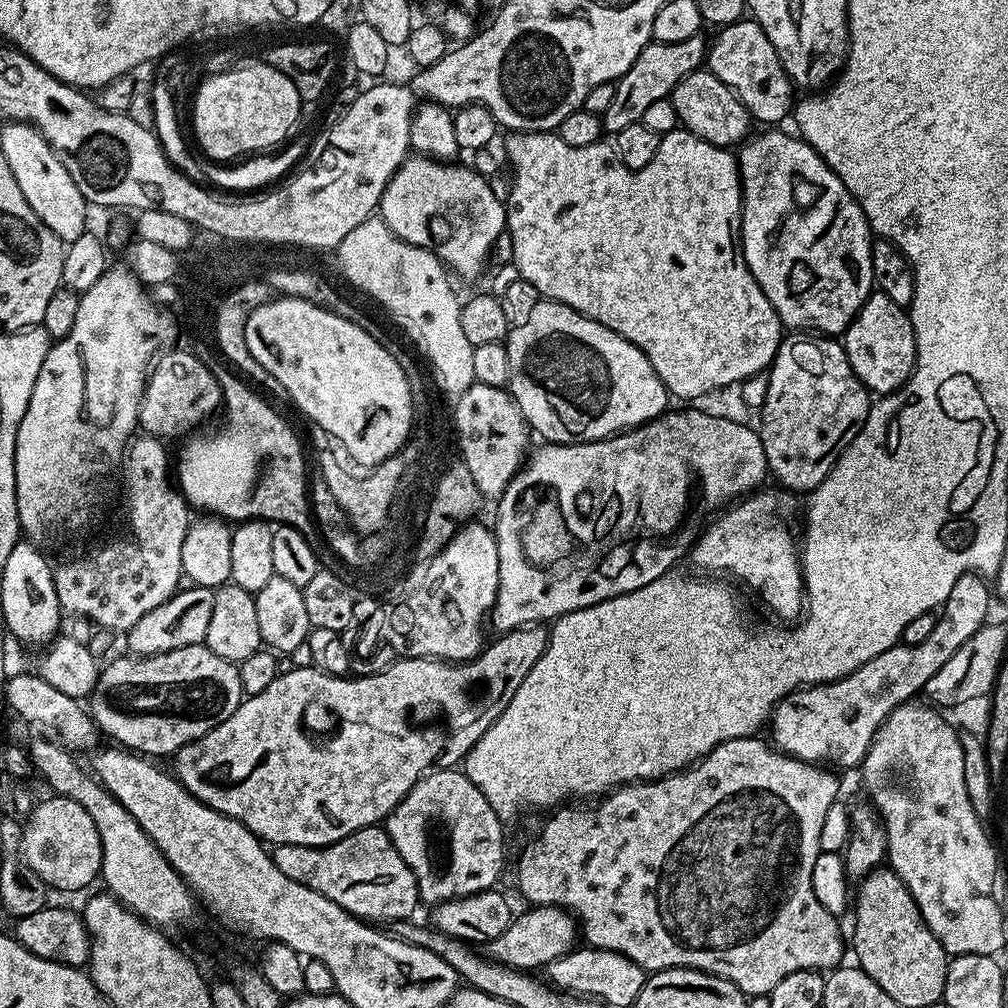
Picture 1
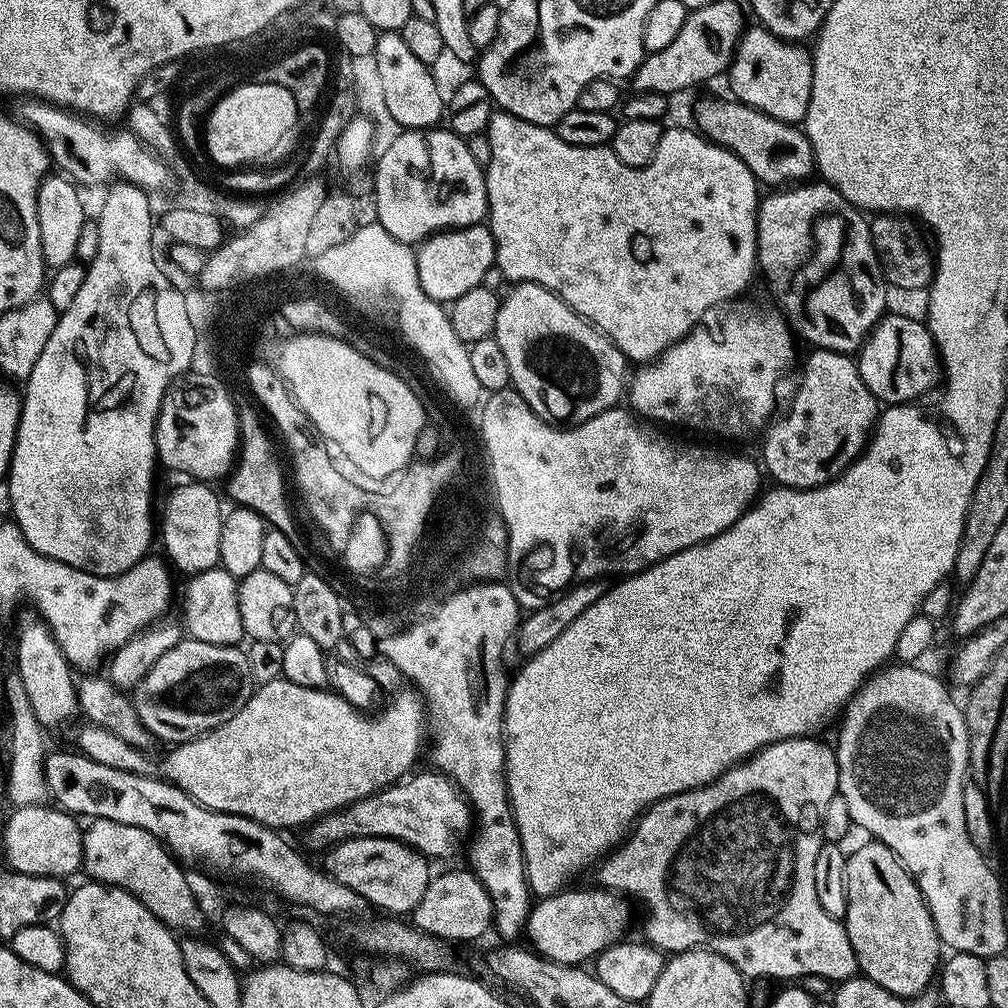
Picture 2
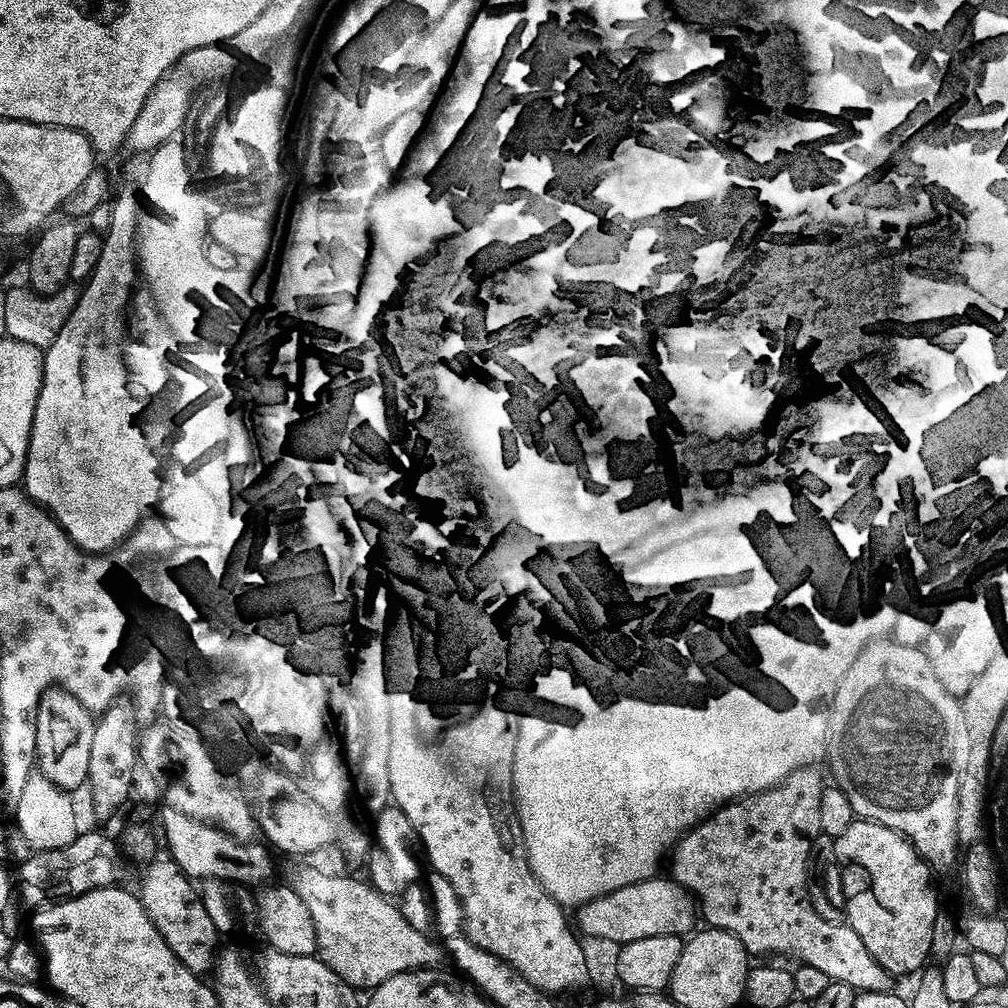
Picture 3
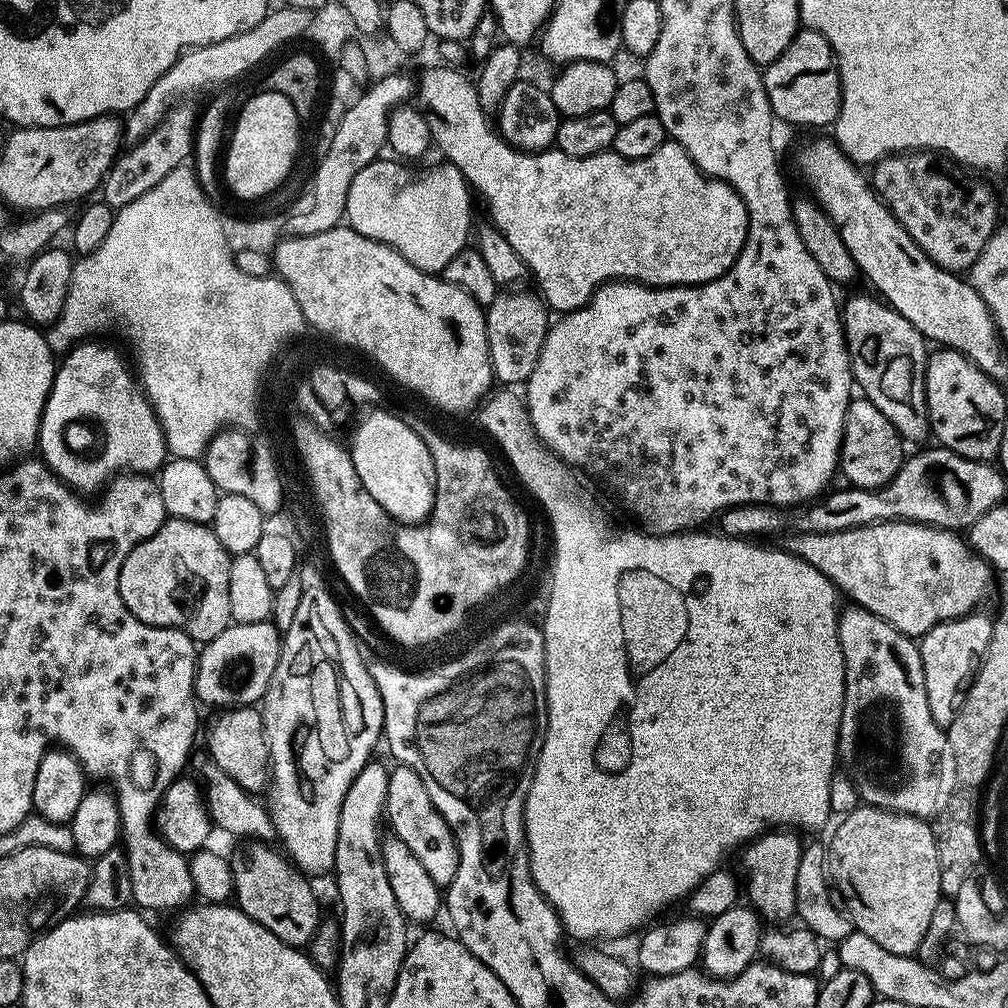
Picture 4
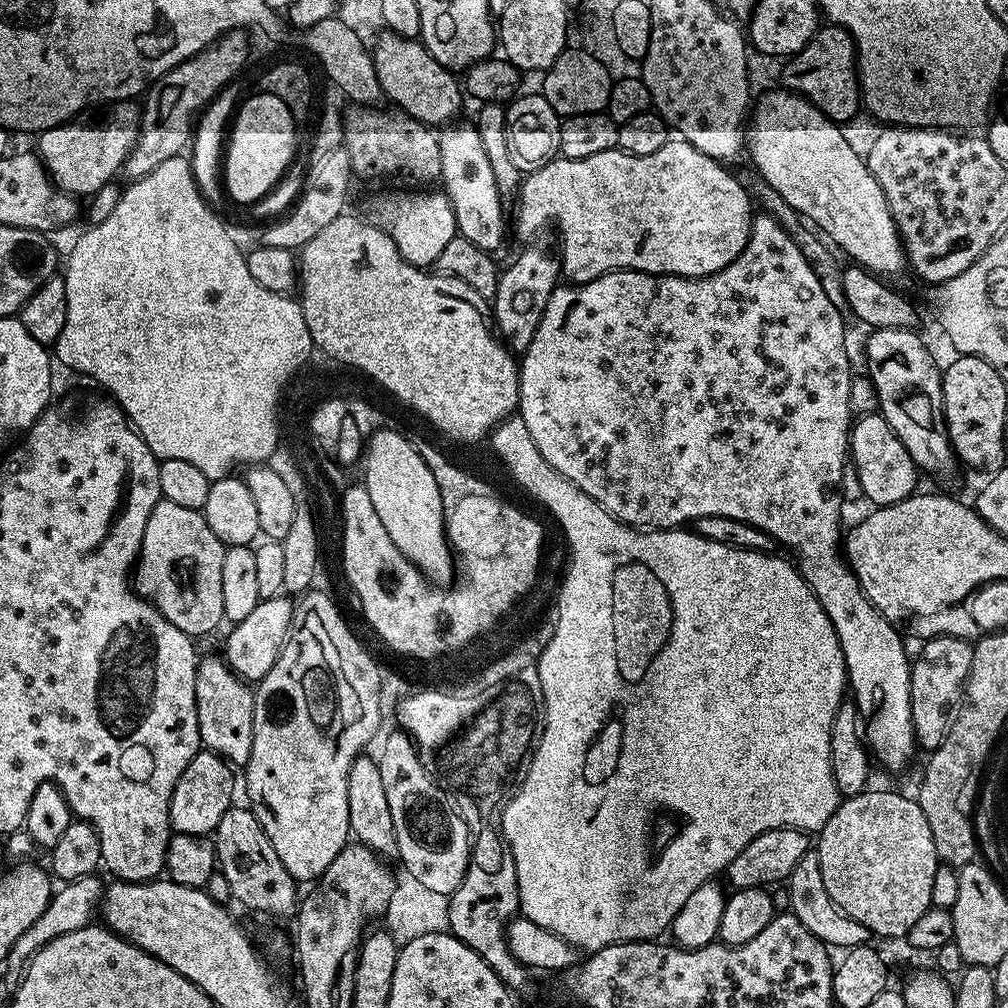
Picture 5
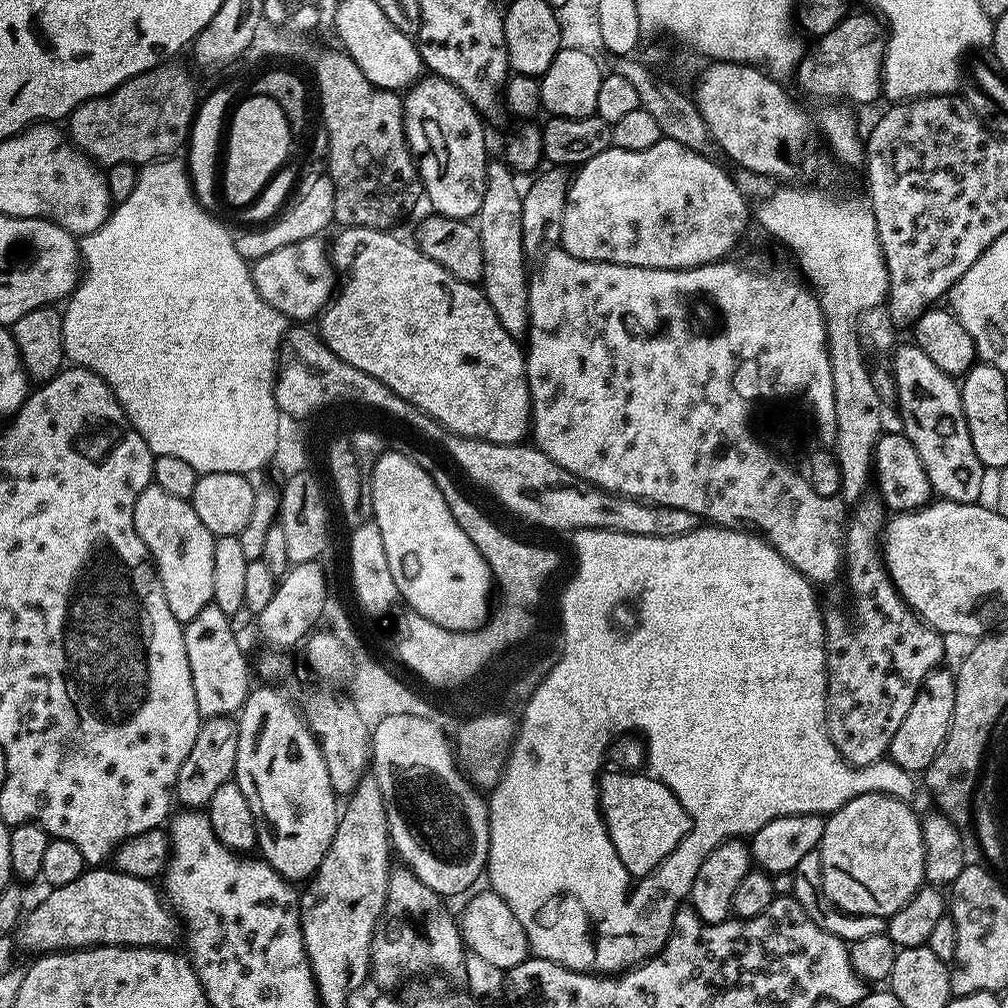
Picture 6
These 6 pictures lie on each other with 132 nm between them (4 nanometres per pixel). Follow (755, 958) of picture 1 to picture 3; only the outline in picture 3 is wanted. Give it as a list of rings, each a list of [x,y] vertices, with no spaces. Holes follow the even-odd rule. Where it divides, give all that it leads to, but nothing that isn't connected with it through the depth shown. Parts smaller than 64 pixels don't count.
[[[815,767],[805,768],[789,776],[783,780],[781,784],[775,784],[773,788],[768,788],[765,792],[755,792],[752,796],[746,796],[743,800],[735,801],[717,811],[708,817],[707,820],[701,821],[681,840],[676,841],[671,853],[672,860],[671,879],[681,884],[689,892],[693,893],[698,901],[698,912],[702,917],[703,923],[710,928],[725,928],[730,934],[734,934],[734,938],[738,938],[742,942],[742,946],[750,954],[756,952],[760,956],[764,956],[767,952],[777,952],[780,956],[793,956],[796,960],[801,960],[804,964],[809,964],[816,972],[828,976],[829,981],[845,984],[851,988],[855,988],[857,993],[862,992],[891,992],[893,991],[894,977],[892,973],[887,972],[882,965],[874,958],[874,954],[870,954],[870,950],[866,950],[866,942],[862,942],[862,938],[858,938],[858,934],[846,922],[835,924],[834,922],[826,922],[826,918],[822,918],[822,914],[816,912],[816,907],[812,905],[810,895],[810,861],[814,856],[814,845],[817,843],[820,831],[820,815],[822,814],[822,806],[820,799],[824,793],[825,781],[820,781],[820,776],[816,773]]]

